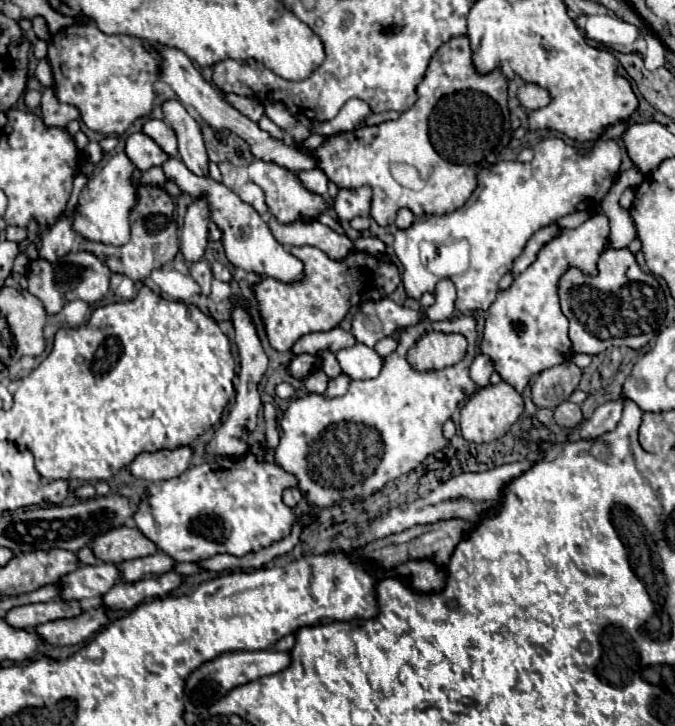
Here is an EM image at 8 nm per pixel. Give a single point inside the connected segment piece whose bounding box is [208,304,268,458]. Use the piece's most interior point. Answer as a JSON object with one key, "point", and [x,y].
{"point":[230,439]}

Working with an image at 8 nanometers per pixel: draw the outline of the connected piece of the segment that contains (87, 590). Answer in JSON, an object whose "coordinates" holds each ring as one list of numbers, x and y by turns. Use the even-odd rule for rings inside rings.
{"coordinates":[[102,564,102,566,78,566,78,570,62,576,58,580,58,586,62,586,62,600,82,600,82,598,94,598,106,594,116,582,120,580,120,570,114,564]]}

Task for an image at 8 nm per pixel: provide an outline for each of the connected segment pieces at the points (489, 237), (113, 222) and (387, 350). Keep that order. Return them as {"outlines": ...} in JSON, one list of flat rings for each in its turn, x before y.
{"outlines":[[[552,136,552,138,544,138,540,144,534,146,532,162,526,162,526,164,498,162,490,168,480,170,478,186,464,207,448,212,448,214,442,214,442,216,416,218,410,228,394,232,393,247,395,255,404,266,402,282,404,282,406,294,414,300,420,300,424,292,434,294,438,280,464,274,464,276,454,278,457,293,455,310,460,314,474,312,474,310,488,310,488,306,494,302,498,294,498,280,510,272,510,266,514,266,514,258,518,258,518,254,522,254,522,250,526,248,530,234,534,234,536,230,572,212,588,210,596,202,600,202,610,190,620,170,620,158,622,158,622,150,614,140,598,140,594,144,594,152,584,156,574,146,566,144,562,138]],[[124,152,114,154,96,174,84,190,80,192,80,200,72,218,74,232,78,232,82,238,112,246,122,246,130,240,130,224,128,214,136,204,136,188,130,184,134,164,128,160]],[[387,337,378,342,374,349,384,358,392,353,396,349,397,345,397,340,393,339,392,337]]]}

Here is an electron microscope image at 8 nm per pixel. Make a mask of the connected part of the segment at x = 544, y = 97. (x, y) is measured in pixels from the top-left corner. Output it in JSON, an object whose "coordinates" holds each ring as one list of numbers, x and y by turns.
{"coordinates":[[536,84,522,86,518,90,518,98,526,110,538,110,538,108,544,108,550,104,550,92,542,86,536,86]]}

